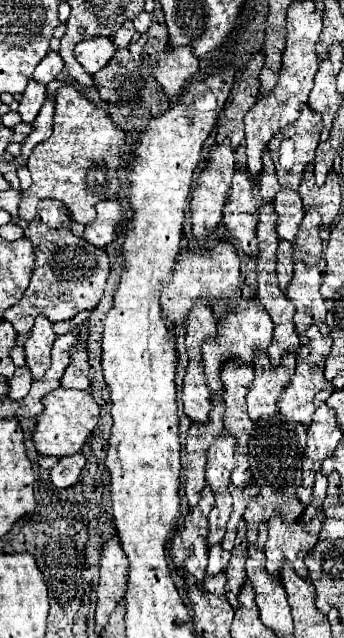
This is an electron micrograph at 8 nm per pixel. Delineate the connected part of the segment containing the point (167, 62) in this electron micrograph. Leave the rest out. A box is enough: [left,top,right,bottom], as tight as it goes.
[154,46,198,96]

